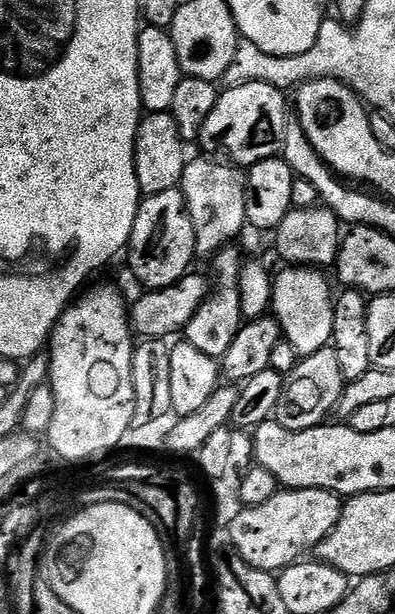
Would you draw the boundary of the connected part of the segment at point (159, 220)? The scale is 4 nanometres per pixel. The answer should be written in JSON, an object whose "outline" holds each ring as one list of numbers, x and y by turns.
{"outline":[[180,189,167,193,146,195,137,211,133,232,129,238,127,256,133,275,142,283,142,288,156,289,175,285,184,275,190,274,189,267,197,255,195,229,191,225,189,210]]}

